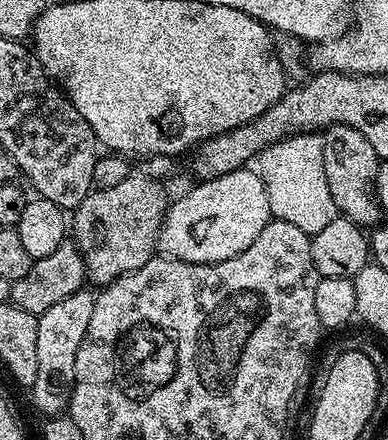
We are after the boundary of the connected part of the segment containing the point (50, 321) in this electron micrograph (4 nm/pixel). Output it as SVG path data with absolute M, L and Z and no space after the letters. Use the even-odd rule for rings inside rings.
M84 289L57 301L45 313L38 316L37 325L37 381L29 388L31 403L43 417L58 415L68 410L71 390L75 387L77 373L77 349L85 341L89 329L89 317L93 317L95 295Z

